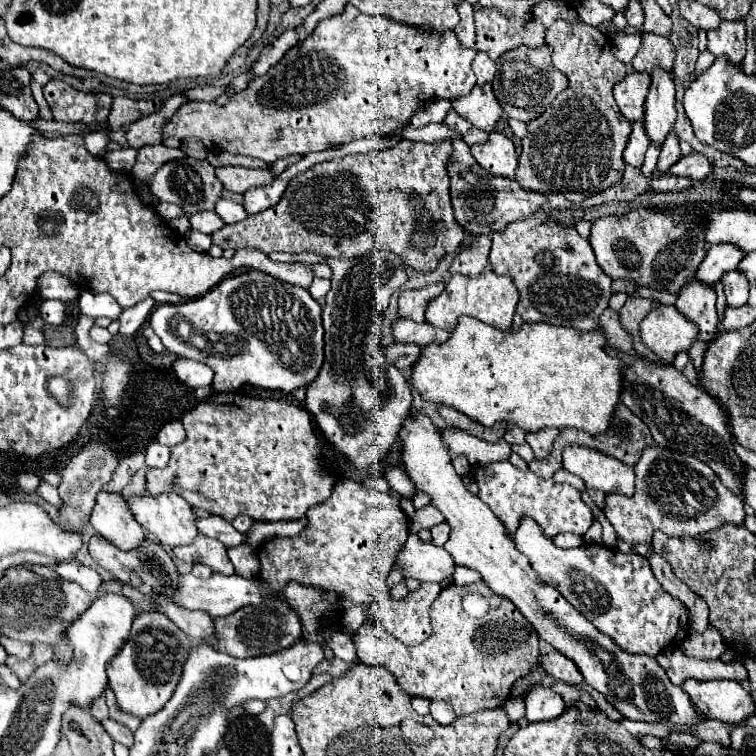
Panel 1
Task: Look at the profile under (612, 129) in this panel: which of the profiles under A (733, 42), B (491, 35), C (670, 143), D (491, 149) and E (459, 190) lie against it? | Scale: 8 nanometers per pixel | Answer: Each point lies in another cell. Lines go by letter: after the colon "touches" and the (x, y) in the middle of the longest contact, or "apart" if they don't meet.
A: apart
B: touches (545, 35)
C: apart
D: touches (516, 167)
E: touches (527, 189)

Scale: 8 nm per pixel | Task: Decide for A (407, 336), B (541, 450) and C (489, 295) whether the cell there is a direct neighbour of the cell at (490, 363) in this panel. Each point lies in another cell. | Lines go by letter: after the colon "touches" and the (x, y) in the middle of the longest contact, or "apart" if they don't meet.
A: touches (437, 343)
B: touches (544, 428)
C: touches (479, 320)

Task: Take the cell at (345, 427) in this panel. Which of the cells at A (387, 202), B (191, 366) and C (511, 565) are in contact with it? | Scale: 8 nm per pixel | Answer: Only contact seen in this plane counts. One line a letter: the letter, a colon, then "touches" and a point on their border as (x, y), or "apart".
A: touches (368, 251)
B: apart
C: touches (400, 426)

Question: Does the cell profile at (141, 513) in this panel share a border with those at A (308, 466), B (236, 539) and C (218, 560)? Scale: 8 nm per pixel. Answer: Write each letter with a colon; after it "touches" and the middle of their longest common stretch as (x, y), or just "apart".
A: touches (172, 492)
B: touches (197, 527)
C: touches (188, 544)

